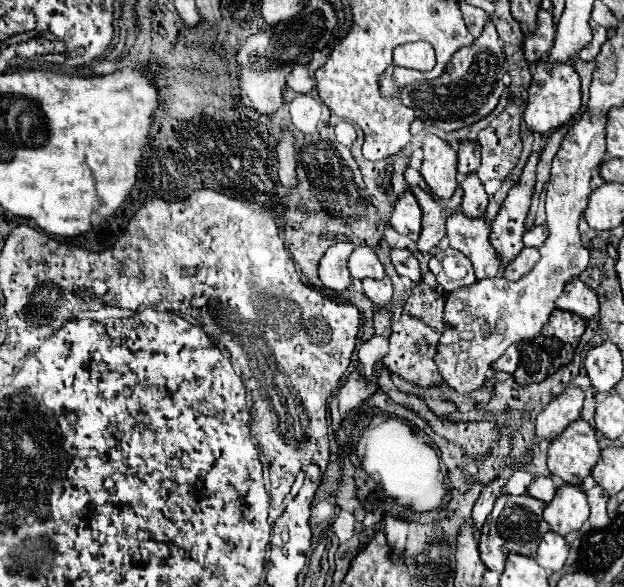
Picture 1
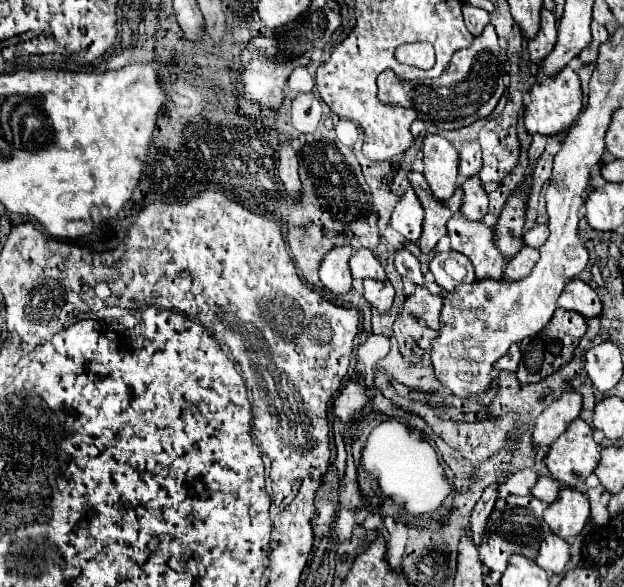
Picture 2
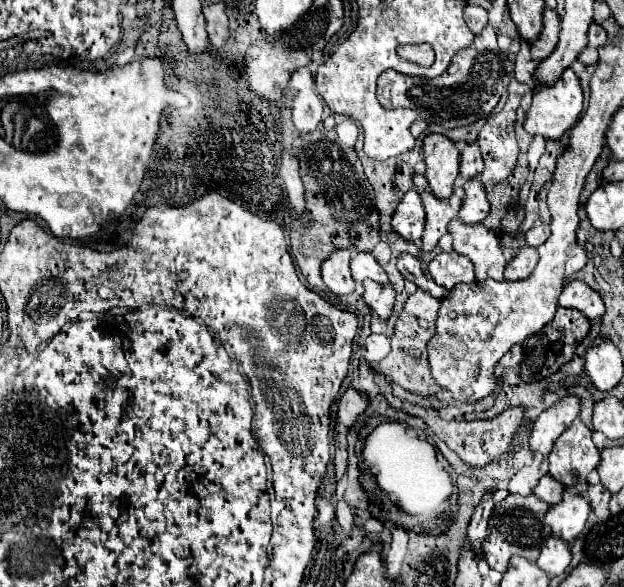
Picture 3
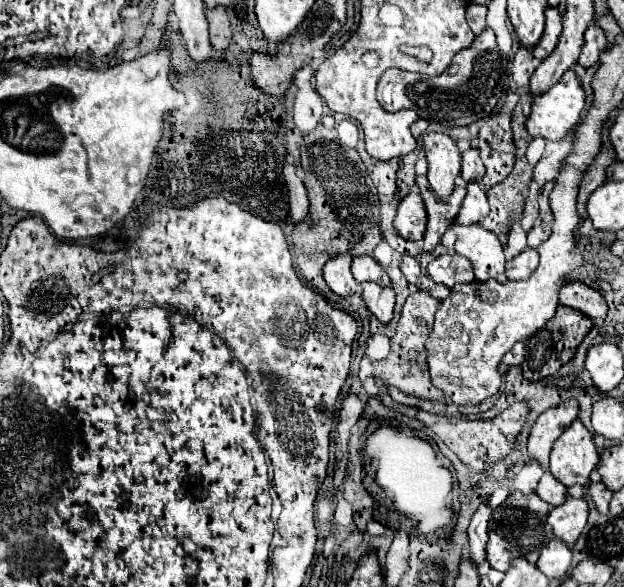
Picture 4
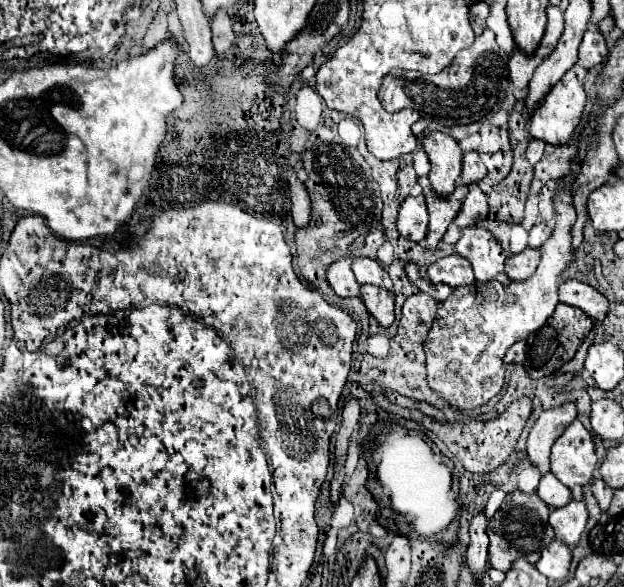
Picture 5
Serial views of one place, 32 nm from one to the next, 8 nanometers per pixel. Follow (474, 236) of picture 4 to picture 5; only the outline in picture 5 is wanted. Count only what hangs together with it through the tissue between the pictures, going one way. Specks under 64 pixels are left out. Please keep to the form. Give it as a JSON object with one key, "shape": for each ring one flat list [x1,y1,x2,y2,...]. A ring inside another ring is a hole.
{"shape":[[480,226,464,228,464,230,460,228,460,232,462,236,456,242,456,252,472,264,476,282,498,280,502,284,510,284,510,278,504,272,506,254,500,242,494,238,494,234]]}

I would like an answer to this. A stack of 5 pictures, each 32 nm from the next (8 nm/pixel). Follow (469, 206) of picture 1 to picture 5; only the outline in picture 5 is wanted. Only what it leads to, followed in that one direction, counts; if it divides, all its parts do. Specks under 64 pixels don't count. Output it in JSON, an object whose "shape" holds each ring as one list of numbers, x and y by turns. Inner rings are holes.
{"shape":[[470,184,468,186,468,196,462,202,462,208,456,216,456,226,466,228,466,226,474,226,480,220,484,220,488,216,488,202,486,202,486,194,478,188,478,184]]}

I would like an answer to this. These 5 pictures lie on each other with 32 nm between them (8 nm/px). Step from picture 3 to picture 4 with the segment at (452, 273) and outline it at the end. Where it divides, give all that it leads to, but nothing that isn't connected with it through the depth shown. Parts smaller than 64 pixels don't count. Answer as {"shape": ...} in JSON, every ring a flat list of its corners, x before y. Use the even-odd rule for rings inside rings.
{"shape":[[442,254,428,266,428,276,442,286,456,286,474,282,474,270,468,258,460,254]]}

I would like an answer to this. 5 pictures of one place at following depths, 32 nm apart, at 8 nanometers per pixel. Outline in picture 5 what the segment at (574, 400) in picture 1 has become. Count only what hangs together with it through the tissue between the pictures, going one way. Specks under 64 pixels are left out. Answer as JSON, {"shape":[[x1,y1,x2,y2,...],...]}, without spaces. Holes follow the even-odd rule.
{"shape":[[568,402,568,404,562,404,560,408,550,408,550,410,542,412,540,418,536,420,536,424,532,426,526,448,528,448,530,462,534,466,538,466,542,474,550,470,548,456,550,456,552,444,564,432,564,428,568,428,568,424,574,418,576,418,576,404]]}

